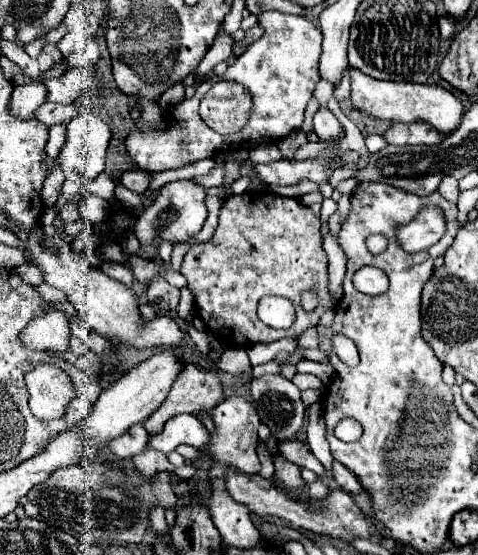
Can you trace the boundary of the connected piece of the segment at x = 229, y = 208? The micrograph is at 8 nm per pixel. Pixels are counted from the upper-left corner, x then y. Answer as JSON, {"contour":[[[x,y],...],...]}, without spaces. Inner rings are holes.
{"contour":[[[252,189],[242,195],[226,197],[220,209],[220,223],[214,231],[214,237],[188,249],[180,273],[188,279],[188,289],[194,295],[200,319],[206,323],[208,331],[228,347],[250,347],[254,343],[272,343],[284,337],[294,337],[294,333],[316,327],[320,315],[334,307],[334,299],[328,291],[328,257],[322,249],[320,217],[298,199],[280,197],[270,191]],[[304,289],[314,289],[320,295],[320,305],[312,313],[306,313],[300,305],[300,293]],[[264,295],[280,295],[292,301],[296,307],[296,321],[290,329],[272,329],[258,319],[256,307]]]}

